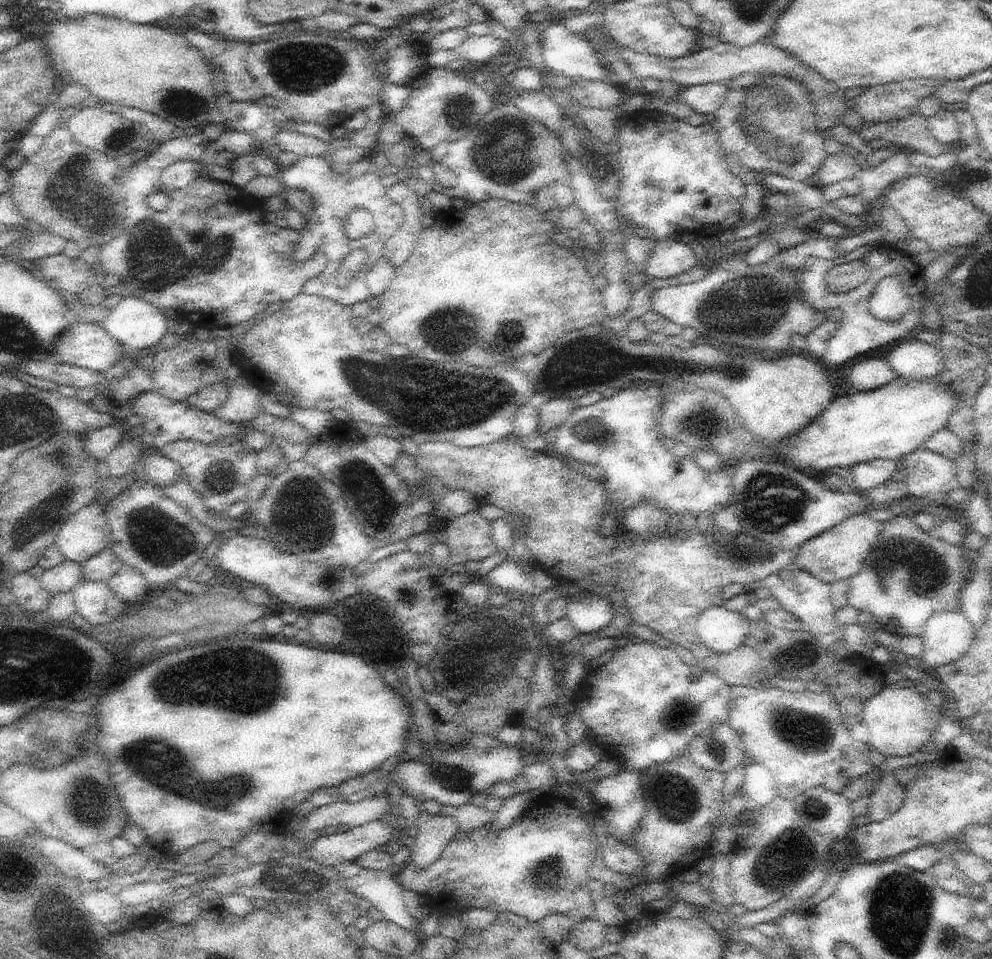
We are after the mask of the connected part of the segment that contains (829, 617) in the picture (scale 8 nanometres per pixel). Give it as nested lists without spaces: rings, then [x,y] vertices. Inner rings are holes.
[[[792,563],[785,566],[779,573],[768,575],[757,586],[768,587],[781,607],[793,614],[800,621],[802,628],[810,632],[828,654],[834,654],[833,646],[840,639],[845,638],[843,634],[845,625],[836,617],[838,609],[832,604],[828,583],[822,582],[819,578],[802,570],[796,563]]]

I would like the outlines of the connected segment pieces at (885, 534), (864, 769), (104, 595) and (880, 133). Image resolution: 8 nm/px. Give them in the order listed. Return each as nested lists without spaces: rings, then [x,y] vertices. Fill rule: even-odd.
[[[896,516],[884,522],[883,528],[880,542],[865,558],[860,572],[848,580],[847,602],[859,611],[872,613],[888,632],[901,637],[922,636],[927,620],[936,611],[961,610],[960,595],[970,570],[967,553],[935,533],[924,531],[914,517]]]
[[[732,685],[731,695],[727,721],[740,736],[748,760],[752,758],[752,762],[760,762],[770,770],[780,797],[790,801],[815,786],[825,786],[840,793],[851,778],[868,774],[875,768],[869,757],[870,746],[852,737],[839,704],[828,690],[822,693],[814,693],[809,689],[802,692],[786,692],[776,686],[760,689]]]
[[[82,579],[73,590],[77,613],[88,624],[108,624],[126,612],[130,605],[124,605],[104,581]]]
[[[919,112],[899,120],[896,124],[893,124],[892,121],[878,125],[876,123],[873,125],[861,124],[855,130],[865,141],[884,138],[900,147],[905,146],[913,149],[914,152],[919,151],[930,156],[946,153],[950,148],[949,145],[936,140],[929,129],[928,119]]]

